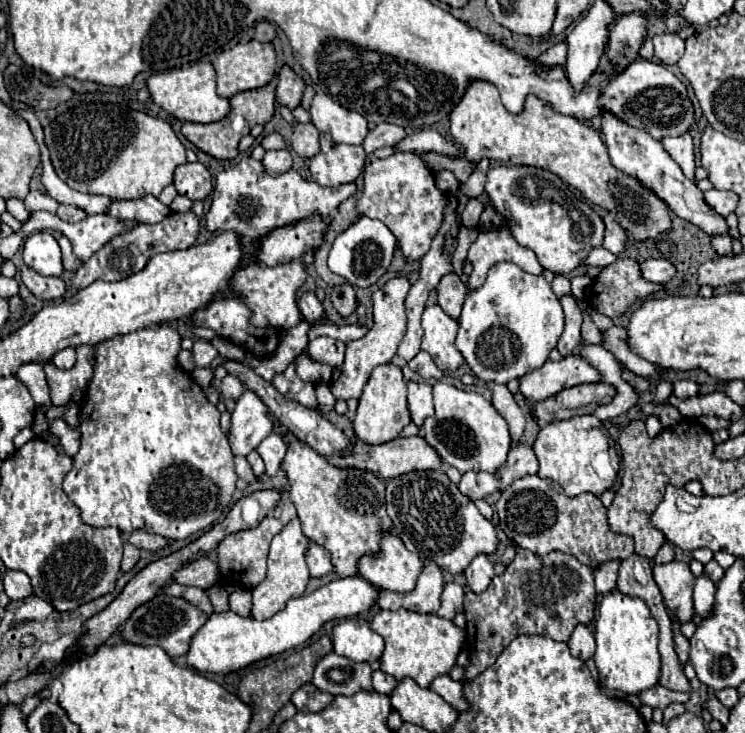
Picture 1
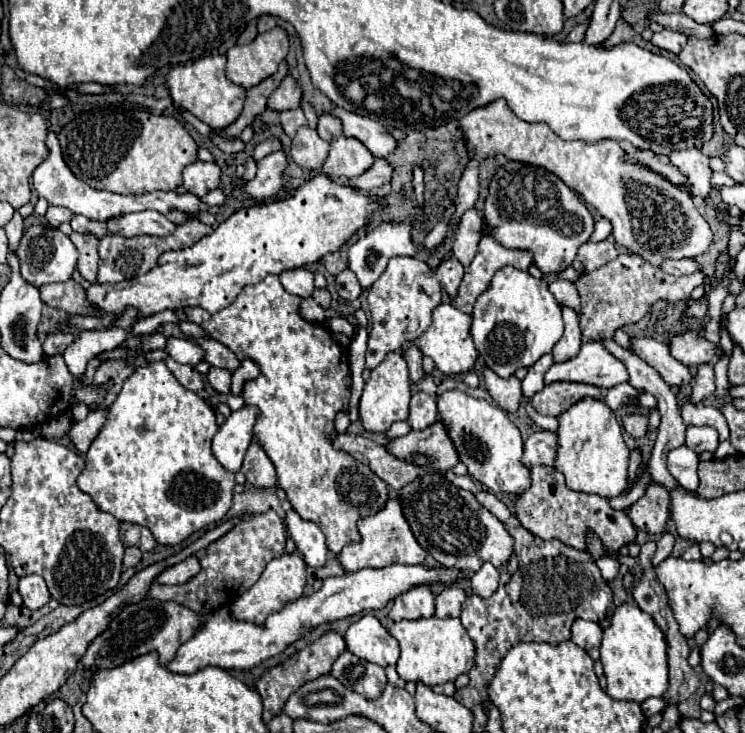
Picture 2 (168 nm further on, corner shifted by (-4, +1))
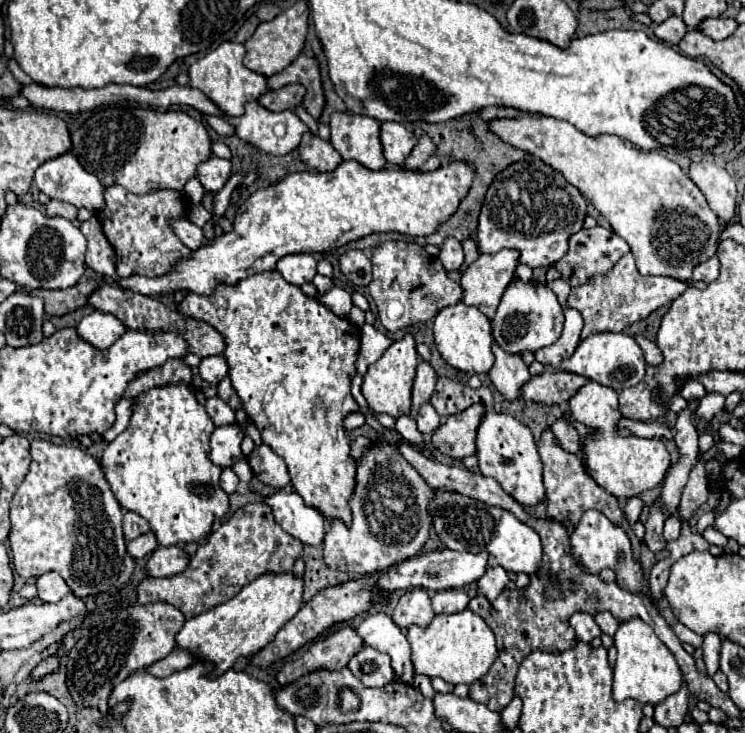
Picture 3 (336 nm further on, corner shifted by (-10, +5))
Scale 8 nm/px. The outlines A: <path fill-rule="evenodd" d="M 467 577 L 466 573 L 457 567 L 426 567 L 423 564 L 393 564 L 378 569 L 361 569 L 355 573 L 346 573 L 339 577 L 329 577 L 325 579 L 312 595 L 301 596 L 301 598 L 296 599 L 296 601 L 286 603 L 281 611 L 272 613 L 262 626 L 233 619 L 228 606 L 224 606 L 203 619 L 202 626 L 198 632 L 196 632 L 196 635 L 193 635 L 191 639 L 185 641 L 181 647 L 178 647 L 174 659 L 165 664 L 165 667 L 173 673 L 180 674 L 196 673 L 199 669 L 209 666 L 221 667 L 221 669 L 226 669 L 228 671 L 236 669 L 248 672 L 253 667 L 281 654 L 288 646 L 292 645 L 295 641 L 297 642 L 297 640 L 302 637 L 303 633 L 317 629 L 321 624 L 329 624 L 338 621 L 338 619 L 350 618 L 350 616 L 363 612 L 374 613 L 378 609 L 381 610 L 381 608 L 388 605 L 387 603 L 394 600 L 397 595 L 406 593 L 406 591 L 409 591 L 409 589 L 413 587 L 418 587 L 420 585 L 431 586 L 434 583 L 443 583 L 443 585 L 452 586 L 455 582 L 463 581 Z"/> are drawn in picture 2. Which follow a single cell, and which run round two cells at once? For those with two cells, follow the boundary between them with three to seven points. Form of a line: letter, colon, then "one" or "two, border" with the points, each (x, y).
A: one

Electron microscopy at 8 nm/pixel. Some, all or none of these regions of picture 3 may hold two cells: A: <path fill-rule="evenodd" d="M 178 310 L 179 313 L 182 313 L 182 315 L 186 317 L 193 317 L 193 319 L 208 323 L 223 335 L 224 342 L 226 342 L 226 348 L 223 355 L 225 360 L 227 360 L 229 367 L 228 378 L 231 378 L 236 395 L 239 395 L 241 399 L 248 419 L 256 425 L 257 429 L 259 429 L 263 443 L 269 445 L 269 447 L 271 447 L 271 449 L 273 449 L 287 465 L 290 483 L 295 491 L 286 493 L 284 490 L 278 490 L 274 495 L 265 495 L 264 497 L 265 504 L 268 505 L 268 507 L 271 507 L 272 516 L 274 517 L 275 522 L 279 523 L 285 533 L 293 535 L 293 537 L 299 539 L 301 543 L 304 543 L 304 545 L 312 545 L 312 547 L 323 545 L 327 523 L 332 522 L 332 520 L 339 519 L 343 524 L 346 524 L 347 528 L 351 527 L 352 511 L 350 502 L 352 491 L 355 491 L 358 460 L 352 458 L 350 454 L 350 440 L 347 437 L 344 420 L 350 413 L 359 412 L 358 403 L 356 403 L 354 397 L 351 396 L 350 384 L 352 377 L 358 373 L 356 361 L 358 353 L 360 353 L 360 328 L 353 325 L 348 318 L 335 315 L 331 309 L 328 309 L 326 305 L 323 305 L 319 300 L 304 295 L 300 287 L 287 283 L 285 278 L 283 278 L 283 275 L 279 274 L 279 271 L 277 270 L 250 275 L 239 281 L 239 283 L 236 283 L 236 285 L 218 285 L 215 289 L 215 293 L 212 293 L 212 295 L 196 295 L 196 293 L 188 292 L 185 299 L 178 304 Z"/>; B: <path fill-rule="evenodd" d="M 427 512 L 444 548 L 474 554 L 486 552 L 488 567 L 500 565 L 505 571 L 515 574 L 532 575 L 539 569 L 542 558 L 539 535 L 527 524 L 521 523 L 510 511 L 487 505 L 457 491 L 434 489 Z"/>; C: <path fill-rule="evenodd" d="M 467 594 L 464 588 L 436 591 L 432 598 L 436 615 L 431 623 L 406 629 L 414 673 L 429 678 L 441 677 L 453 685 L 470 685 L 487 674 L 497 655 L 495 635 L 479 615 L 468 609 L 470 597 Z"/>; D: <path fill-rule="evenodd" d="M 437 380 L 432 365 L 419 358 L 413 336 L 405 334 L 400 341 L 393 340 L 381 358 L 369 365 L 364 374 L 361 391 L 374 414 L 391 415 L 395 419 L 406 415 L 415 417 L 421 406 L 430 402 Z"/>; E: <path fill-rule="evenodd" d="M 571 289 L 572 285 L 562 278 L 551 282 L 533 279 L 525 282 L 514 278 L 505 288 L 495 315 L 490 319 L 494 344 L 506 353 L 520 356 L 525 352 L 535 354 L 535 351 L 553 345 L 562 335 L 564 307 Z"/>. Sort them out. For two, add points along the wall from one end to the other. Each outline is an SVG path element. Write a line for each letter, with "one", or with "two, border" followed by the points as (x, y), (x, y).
A: two, border (294, 491), (310, 506), (327, 522)
B: one
C: two, border (467, 608), (458, 612), (436, 614)
D: two, border (422, 360), (415, 368), (411, 387), (410, 414)
E: two, border (546, 282), (545, 284), (563, 307)

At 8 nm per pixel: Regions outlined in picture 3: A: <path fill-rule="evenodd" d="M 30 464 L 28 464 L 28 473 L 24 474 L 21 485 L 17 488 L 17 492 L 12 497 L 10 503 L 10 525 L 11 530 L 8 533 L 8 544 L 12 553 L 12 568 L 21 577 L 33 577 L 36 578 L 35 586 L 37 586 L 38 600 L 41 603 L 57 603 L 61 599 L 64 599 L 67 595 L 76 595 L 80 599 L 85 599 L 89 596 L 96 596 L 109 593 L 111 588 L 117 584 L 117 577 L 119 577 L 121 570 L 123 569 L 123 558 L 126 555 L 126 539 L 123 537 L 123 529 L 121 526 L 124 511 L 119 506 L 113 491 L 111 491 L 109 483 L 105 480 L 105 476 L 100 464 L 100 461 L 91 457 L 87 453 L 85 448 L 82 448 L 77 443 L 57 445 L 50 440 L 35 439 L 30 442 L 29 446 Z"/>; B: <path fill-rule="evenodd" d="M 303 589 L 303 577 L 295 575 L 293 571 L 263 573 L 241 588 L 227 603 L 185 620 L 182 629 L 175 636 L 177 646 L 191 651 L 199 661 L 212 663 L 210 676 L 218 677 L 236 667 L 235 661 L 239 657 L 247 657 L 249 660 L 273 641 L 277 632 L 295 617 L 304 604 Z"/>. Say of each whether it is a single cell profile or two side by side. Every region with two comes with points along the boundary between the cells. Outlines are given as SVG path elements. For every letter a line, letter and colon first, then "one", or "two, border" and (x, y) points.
A: two, border (35, 577), (43, 572), (54, 570), (70, 588), (70, 593)
B: one

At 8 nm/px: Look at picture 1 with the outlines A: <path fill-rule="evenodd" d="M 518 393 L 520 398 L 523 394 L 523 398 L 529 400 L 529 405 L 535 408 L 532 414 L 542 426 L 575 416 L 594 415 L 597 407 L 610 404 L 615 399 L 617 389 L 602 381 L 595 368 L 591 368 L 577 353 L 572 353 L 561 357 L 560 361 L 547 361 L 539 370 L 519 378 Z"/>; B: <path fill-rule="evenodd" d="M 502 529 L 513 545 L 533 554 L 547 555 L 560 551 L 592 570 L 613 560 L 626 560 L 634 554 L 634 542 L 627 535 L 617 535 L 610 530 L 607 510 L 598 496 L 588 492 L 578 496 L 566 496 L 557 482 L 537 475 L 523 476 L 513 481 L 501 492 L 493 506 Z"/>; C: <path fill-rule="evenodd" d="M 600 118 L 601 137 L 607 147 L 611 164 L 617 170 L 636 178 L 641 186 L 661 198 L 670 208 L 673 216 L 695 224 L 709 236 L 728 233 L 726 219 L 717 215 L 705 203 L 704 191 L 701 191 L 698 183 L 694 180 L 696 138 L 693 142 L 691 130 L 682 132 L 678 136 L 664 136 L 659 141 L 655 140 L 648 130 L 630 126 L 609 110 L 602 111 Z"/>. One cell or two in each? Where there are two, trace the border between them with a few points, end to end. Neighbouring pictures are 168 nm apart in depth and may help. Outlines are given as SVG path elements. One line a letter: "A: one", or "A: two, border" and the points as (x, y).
A: two, border (601, 381), (566, 387), (547, 399), (531, 404)
B: one
C: two, border (660, 141), (662, 147), (680, 169), (693, 180)

